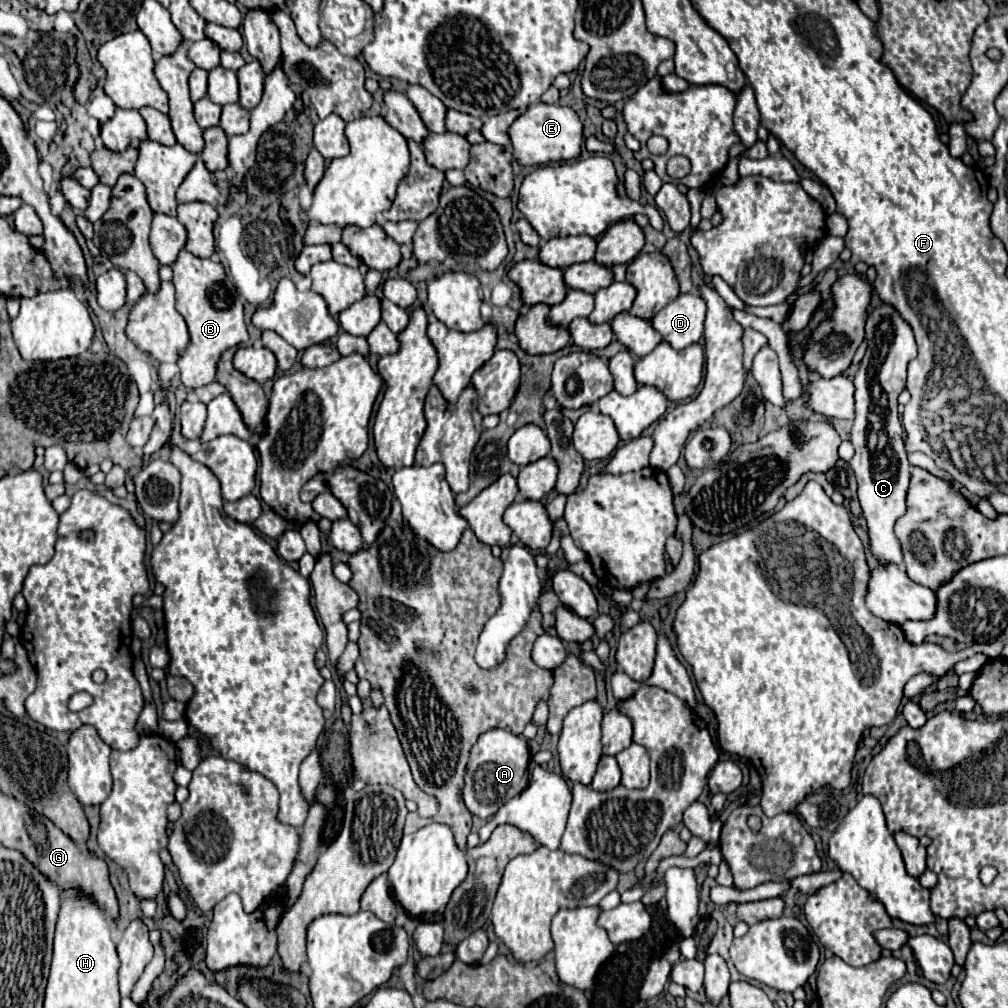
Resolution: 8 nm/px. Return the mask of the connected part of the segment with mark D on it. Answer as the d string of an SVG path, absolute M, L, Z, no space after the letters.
M686 293L668 303L654 319L652 327L662 335L662 341L674 349L686 349L700 341L704 331L706 305L696 293Z

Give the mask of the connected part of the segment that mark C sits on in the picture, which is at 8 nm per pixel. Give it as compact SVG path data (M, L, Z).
M880 303L868 313L866 321L868 349L860 361L854 381L856 415L850 441L856 449L850 467L858 481L858 499L867 523L869 549L878 563L902 565L901 545L894 533L894 524L906 511L906 491L910 485L910 463L906 459L902 425L898 419L898 395L906 389L906 367L916 357L918 347L912 327L892 309Z

